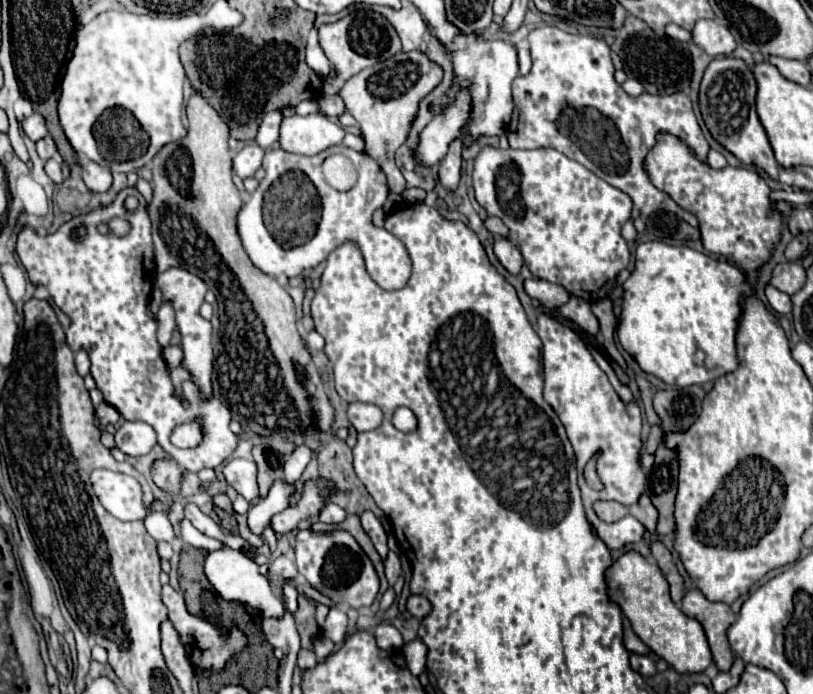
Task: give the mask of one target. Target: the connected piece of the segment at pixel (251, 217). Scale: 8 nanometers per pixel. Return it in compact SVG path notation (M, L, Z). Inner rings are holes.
M343 144L333 146L321 154L315 156L299 156L299 154L291 154L285 152L281 148L269 150L265 154L263 160L263 168L267 170L267 176L261 180L259 188L251 194L251 200L247 204L243 204L237 224L239 224L239 234L243 240L243 246L251 258L251 262L265 274L269 276L299 276L305 270L315 268L317 264L321 264L331 250L335 250L337 246L341 246L347 240L355 240L363 252L365 264L367 264L367 272L369 276L385 290L399 290L401 286L405 286L405 282L409 280L411 274L411 266L409 266L409 254L405 254L405 244L395 238L393 234L389 234L385 228L377 228L371 224L371 216L375 210L383 208L389 190L387 190L387 178L385 172L381 170L379 162L375 158L371 158L365 152L355 152ZM331 154L343 154L347 158L353 160L357 174L359 174L359 182L349 190L349 192L335 192L329 188L329 184L323 178L321 172L321 164L327 156Z

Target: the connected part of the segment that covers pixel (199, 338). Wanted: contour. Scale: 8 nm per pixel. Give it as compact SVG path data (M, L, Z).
M169 268L161 276L157 276L155 286L163 292L163 300L171 300L175 306L177 324L181 330L181 346L183 346L183 366L191 372L193 382L201 388L205 396L211 396L211 370L213 370L213 348L211 348L211 322L201 318L199 306L203 304L207 286L201 278L189 274L183 268Z

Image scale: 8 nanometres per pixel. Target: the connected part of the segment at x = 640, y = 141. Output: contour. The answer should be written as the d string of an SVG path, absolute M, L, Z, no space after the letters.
M543 26L529 34L529 44L533 68L527 76L513 80L515 110L507 132L511 148L555 148L577 160L633 200L633 218L647 218L651 212L667 210L687 224L697 226L697 218L677 206L665 192L657 190L643 170L643 160L655 146L657 132L679 136L697 158L707 158L709 144L697 124L691 98L683 92L669 96L653 96L649 92L637 98L629 96L613 78L615 68L609 46L597 38Z

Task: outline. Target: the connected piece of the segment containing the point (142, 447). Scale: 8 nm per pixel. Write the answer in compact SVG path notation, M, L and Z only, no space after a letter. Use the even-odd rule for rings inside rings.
M123 422L115 432L115 446L127 456L145 456L155 442L155 430L145 422Z

